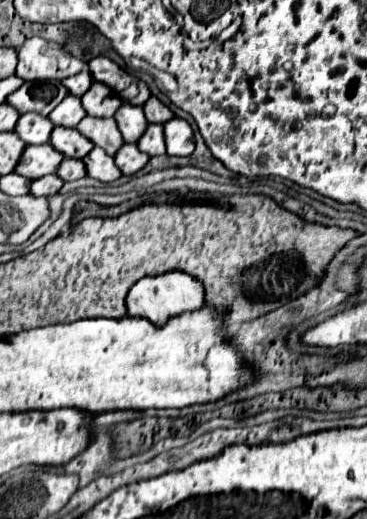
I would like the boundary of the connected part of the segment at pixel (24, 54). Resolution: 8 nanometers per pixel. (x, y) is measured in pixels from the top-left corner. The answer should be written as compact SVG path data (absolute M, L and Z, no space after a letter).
M34 36L18 52L16 74L22 80L64 80L82 72L84 66L86 62L70 56L60 44Z

